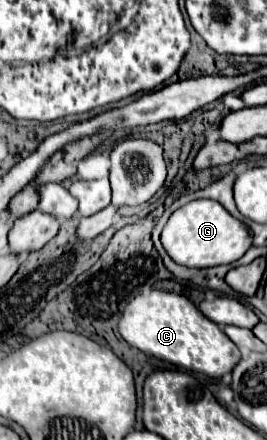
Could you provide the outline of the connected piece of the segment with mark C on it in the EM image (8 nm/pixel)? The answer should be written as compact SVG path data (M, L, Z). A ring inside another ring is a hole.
M145 283L129 295L119 323L119 333L129 345L151 353L161 361L169 361L189 371L201 371L213 379L231 373L241 359L235 343L231 343L231 339L223 335L221 327L207 319L187 297L155 289L153 283Z

